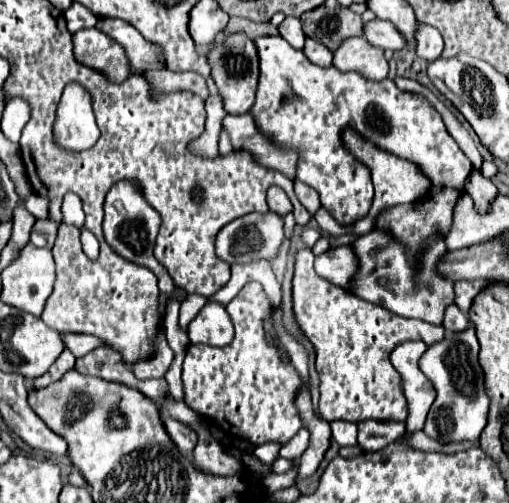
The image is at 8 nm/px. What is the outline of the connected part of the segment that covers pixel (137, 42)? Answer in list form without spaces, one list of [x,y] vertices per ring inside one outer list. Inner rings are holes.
[[[100,18],[96,28],[126,48],[126,54],[128,54],[128,60],[134,72],[166,68],[162,46],[146,42],[146,38],[136,28],[128,26],[126,22],[120,22],[116,18]]]

